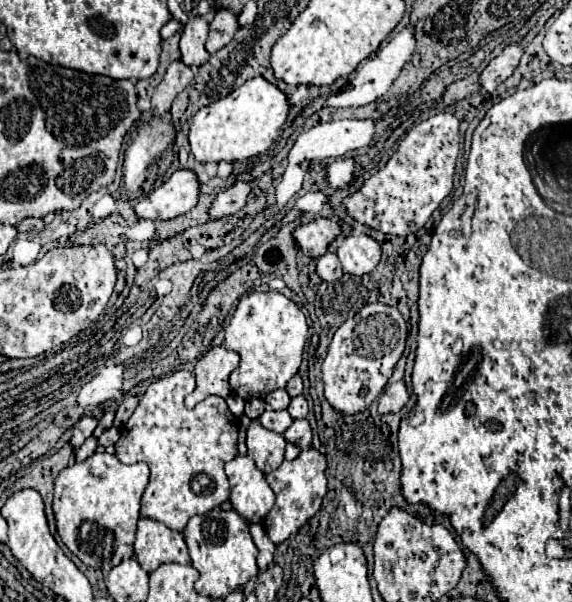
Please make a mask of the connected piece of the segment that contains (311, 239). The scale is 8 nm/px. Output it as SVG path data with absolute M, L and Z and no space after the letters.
M319 217L319 219L313 219L313 221L307 223L307 225L297 227L297 229L293 231L293 239L297 241L299 249L301 249L305 255L317 259L317 257L321 257L321 255L327 251L329 243L331 243L339 233L341 233L339 223L335 223L335 221L331 221L331 219Z

